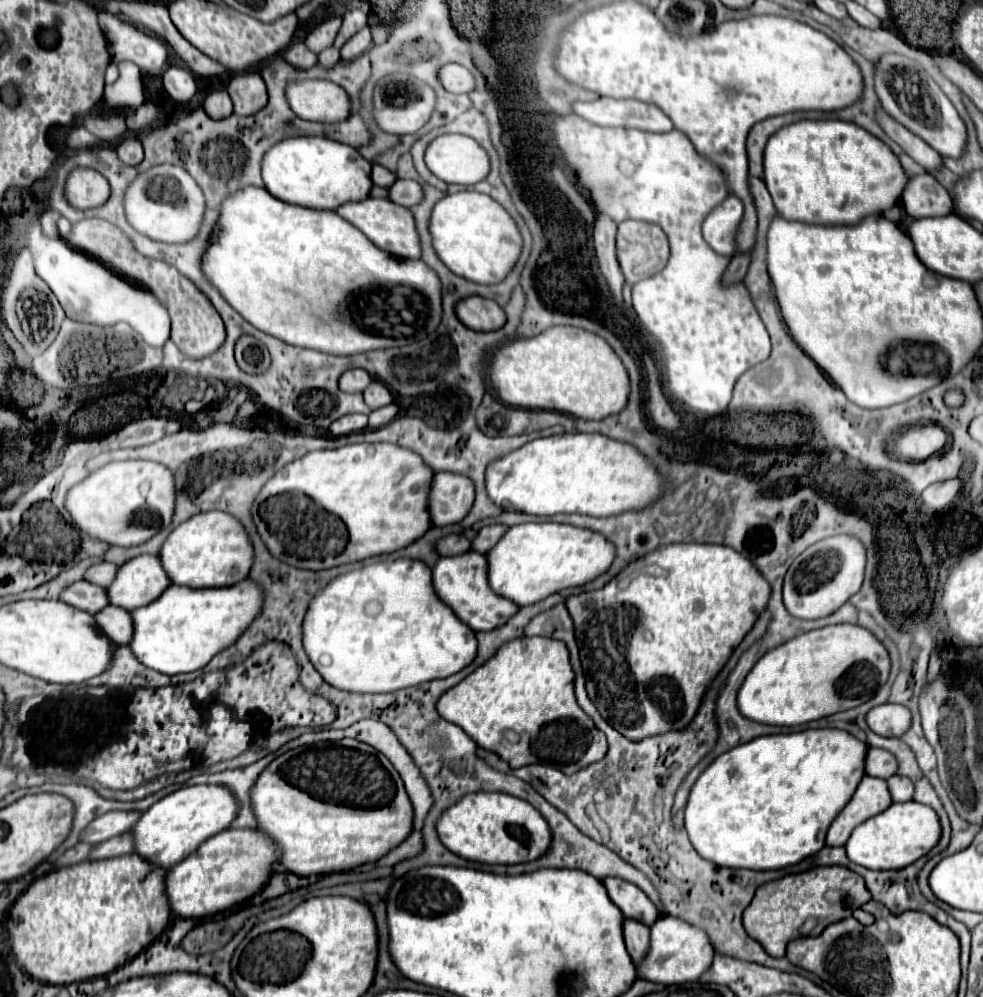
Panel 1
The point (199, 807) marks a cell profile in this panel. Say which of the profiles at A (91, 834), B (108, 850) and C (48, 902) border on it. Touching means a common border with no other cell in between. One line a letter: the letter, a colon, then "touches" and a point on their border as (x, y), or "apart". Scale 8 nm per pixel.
A: touches (137, 821)
B: touches (134, 840)
C: touches (150, 861)

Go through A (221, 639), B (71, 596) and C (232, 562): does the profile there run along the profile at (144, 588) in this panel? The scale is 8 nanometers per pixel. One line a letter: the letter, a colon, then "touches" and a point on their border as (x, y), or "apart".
A: touches (153, 600)
B: touches (108, 597)
C: touches (164, 569)

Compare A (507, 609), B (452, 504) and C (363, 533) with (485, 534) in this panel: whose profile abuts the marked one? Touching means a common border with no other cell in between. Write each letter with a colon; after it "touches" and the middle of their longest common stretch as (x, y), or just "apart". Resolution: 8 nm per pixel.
A: touches (478, 551)
B: apart
C: apart

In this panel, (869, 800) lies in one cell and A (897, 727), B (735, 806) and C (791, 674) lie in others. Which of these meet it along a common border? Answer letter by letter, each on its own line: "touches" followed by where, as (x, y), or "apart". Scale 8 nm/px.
A: apart
B: touches (841, 810)
C: apart

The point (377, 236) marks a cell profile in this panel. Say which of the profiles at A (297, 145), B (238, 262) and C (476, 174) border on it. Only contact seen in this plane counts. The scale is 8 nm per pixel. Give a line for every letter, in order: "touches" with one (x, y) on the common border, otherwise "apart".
A: touches (351, 201)
B: touches (372, 241)
C: apart

